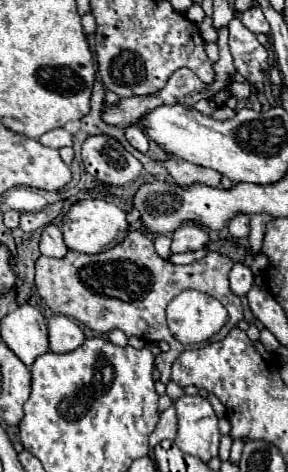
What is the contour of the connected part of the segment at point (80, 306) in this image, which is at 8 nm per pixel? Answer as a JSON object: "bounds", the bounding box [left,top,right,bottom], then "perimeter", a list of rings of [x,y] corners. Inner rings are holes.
{"bounds":[36,231,244,385],"perimeter":[[[130,231],[128,237],[120,245],[116,245],[110,251],[104,251],[104,253],[86,255],[86,253],[78,253],[78,251],[68,251],[68,255],[64,259],[40,257],[36,261],[36,289],[38,289],[40,297],[46,301],[46,305],[54,313],[72,317],[72,319],[84,323],[86,327],[90,327],[92,331],[108,333],[110,329],[122,329],[128,337],[136,335],[136,337],[140,337],[144,341],[166,341],[170,345],[170,351],[156,355],[156,369],[160,371],[160,381],[166,385],[170,381],[170,365],[186,349],[186,345],[176,341],[172,337],[172,333],[168,331],[166,315],[164,315],[166,305],[186,289],[200,289],[200,293],[206,293],[206,295],[218,299],[228,309],[228,315],[230,315],[230,321],[212,337],[212,341],[221,341],[229,333],[230,329],[238,321],[242,321],[242,317],[244,317],[240,297],[232,295],[232,291],[228,287],[228,273],[230,273],[232,267],[234,267],[232,259],[226,257],[226,255],[220,255],[220,253],[208,253],[204,259],[194,261],[190,265],[174,265],[168,259],[162,259],[154,251],[154,243],[146,233]]]}

